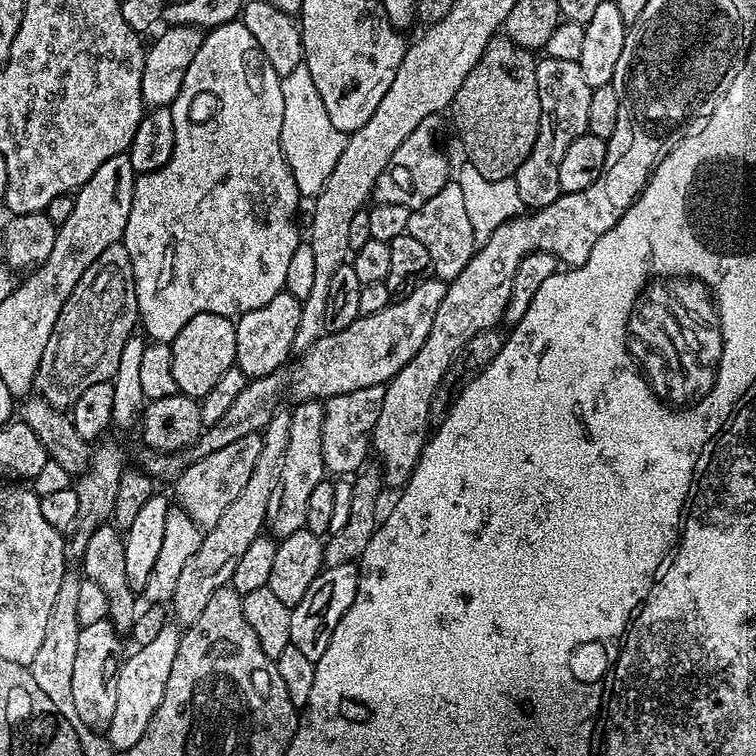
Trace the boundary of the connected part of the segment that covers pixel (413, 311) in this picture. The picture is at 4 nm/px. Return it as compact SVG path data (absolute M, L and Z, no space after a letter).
M425 278L421 284L414 286L407 296L386 305L382 310L378 310L378 314L360 316L354 322L350 322L350 326L346 326L346 330L338 330L321 336L315 344L311 344L302 353L299 357L300 361L296 365L293 363L287 369L287 372L289 371L288 380L284 377L283 371L263 376L257 380L249 380L246 390L242 390L242 394L238 394L238 398L234 398L230 410L226 410L226 414L222 414L222 418L218 422L207 425L200 433L200 437L187 450L156 452L150 447L140 446L136 452L135 463L143 468L144 473L151 476L153 481L176 481L188 469L189 464L206 458L206 454L214 454L214 450L222 450L224 447L230 446L230 442L238 442L238 438L263 433L264 427L268 425L268 419L272 417L273 412L277 411L279 404L276 403L279 402L280 395L283 394L287 384L289 390L292 391L293 401L296 402L302 400L324 402L329 396L346 394L350 390L362 390L366 386L378 386L379 384L387 385L388 381L396 377L398 370L402 370L402 366L406 366L406 362L410 362L410 358L414 358L414 354L418 354L418 350L422 350L422 342L426 342L426 338L430 334L430 326L434 326L434 318L438 315L438 306L442 306L442 298L446 298L447 289L448 284L445 281Z

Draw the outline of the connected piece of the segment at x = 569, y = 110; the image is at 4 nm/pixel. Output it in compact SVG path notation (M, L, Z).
M548 56L536 65L538 94L540 95L540 125L538 138L534 138L534 150L518 166L514 177L518 186L518 198L522 198L525 209L535 210L550 206L562 195L558 186L558 170L567 148L574 138L582 138L588 131L586 118L590 111L590 94L592 87L582 75L579 63L574 60L563 60Z

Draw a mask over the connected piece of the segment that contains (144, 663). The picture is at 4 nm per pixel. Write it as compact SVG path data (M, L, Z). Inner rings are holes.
M165 622L162 630L158 630L158 635L153 640L139 645L135 649L136 653L129 660L127 657L121 663L116 679L118 699L114 705L114 718L110 718L110 726L106 730L107 743L112 745L116 754L127 754L137 744L138 738L146 734L146 726L150 726L150 718L154 718L154 710L158 710L162 702L162 694L166 694L166 678L170 678L170 670L174 667L174 654L178 654L181 635L181 629L175 623Z

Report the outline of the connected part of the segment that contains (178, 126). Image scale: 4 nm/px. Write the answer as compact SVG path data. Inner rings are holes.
M243 22L223 24L211 29L205 35L198 54L194 54L194 62L186 70L186 78L182 82L182 90L178 90L176 100L170 106L174 118L174 154L166 166L162 166L153 172L145 172L137 175L132 205L130 206L130 218L126 222L123 245L126 254L130 254L130 266L134 266L134 278L136 279L136 297L138 298L139 327L143 335L152 342L171 342L194 318L194 314L222 314L229 318L239 318L250 310L258 310L258 306L266 306L274 294L284 291L286 282L286 269L290 266L290 254L294 254L297 244L301 243L302 236L296 233L292 225L292 219L296 216L296 203L302 200L300 192L296 189L294 178L288 169L286 158L282 154L282 86L281 77L266 62L266 54L254 42L254 34L246 30Z

